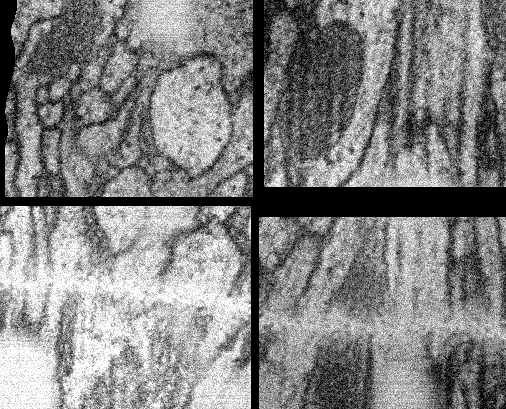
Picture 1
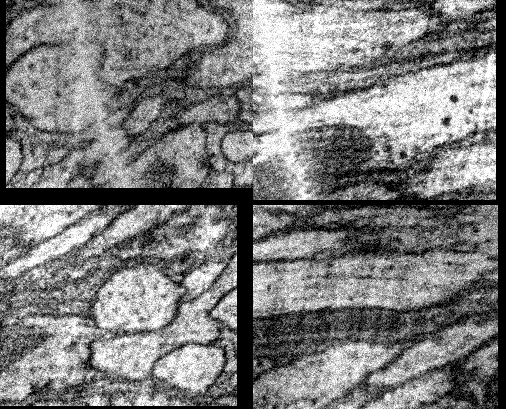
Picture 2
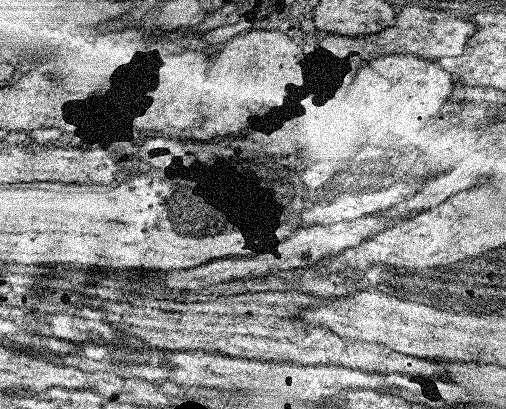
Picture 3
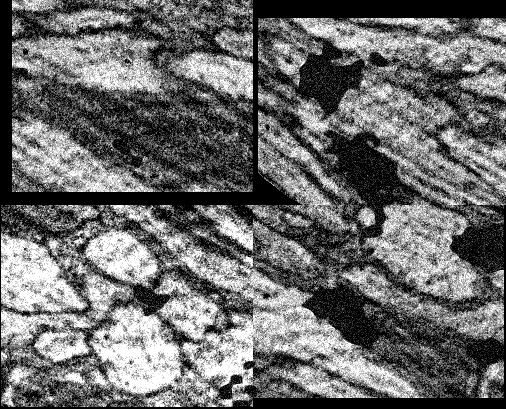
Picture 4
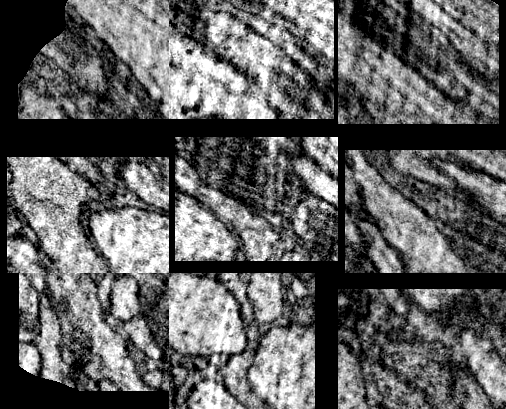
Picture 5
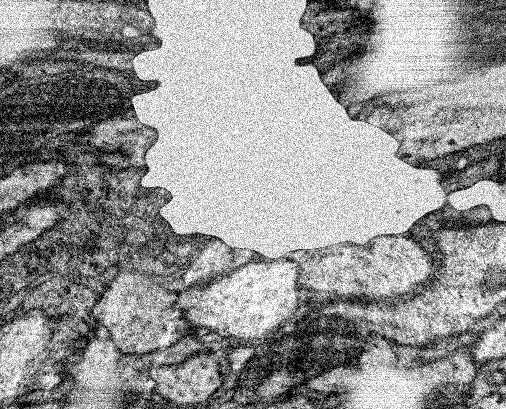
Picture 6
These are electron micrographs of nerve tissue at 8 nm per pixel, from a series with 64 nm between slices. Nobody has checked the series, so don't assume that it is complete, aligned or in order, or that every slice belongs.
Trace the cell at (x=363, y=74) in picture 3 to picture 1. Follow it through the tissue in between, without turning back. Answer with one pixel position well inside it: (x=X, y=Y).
(x=204, y=265)

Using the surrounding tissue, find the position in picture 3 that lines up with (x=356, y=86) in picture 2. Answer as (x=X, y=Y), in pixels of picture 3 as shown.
(x=168, y=274)

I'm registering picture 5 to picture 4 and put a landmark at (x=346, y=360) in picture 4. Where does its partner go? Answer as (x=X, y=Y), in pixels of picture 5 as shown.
(x=222, y=89)

